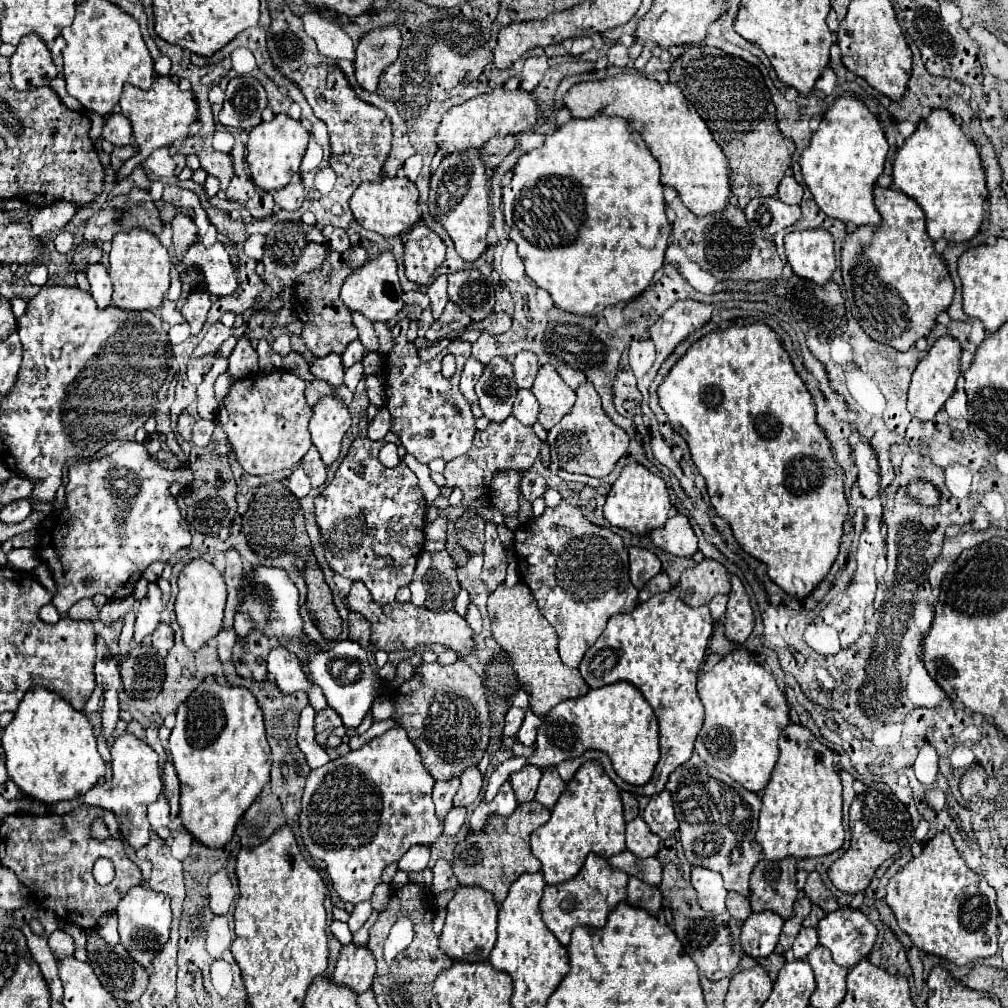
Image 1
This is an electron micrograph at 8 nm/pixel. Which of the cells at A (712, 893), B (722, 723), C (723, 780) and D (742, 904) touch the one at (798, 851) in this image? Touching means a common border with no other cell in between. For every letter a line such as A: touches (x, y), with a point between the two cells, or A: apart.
A: apart
B: touches (776, 760)
C: touches (757, 827)
D: apart

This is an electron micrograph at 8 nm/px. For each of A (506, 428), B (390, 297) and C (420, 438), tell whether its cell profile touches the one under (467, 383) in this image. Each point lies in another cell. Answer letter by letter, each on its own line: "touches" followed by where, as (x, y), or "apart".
A: apart
B: apart
C: touches (459, 383)

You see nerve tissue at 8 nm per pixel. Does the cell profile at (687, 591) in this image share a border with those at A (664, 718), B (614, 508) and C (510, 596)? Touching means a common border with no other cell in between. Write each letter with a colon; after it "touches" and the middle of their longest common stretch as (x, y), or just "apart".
A: touches (690, 605)
B: apart
C: apart

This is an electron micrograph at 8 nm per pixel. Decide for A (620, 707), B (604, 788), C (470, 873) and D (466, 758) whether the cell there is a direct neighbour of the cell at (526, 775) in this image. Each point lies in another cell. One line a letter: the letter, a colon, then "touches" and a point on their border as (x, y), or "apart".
A: touches (533, 765)
B: apart
C: touches (526, 802)
D: apart

